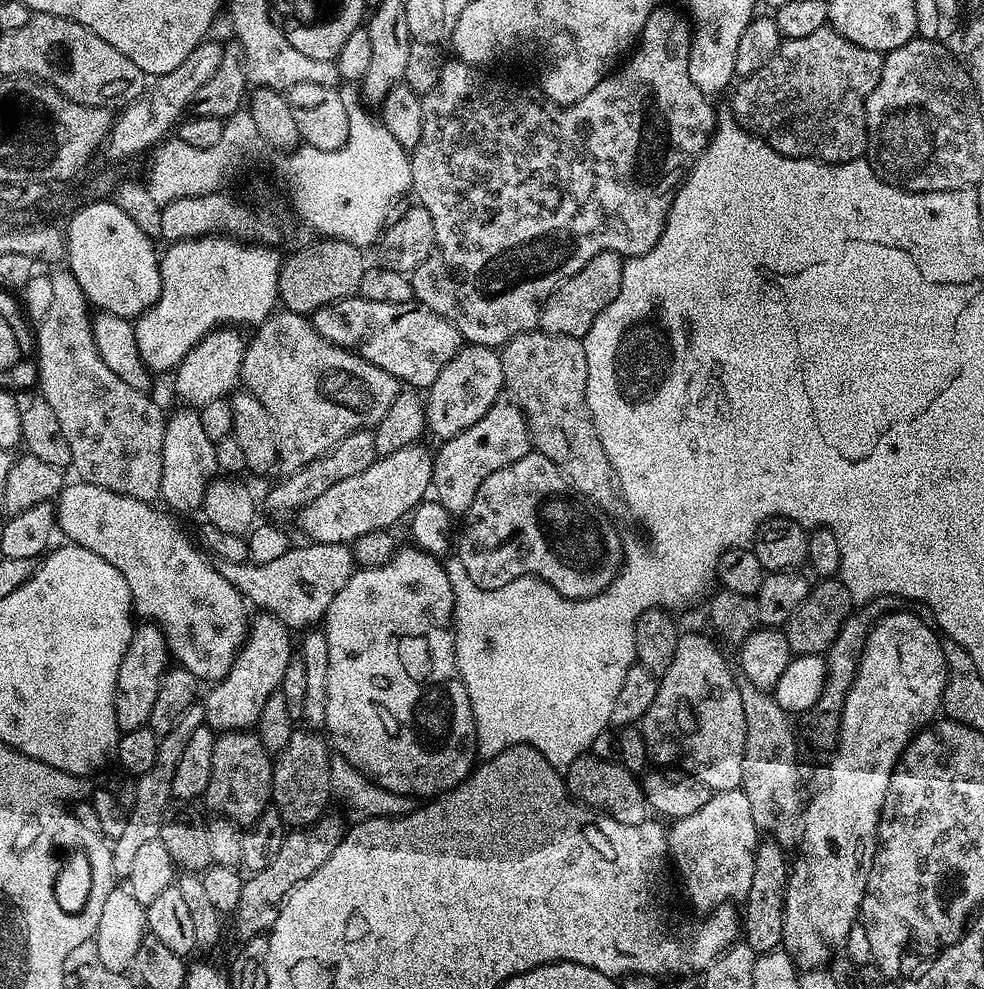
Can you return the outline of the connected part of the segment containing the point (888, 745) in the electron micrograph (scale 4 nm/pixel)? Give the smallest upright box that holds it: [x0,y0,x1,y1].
[782,611,948,970]

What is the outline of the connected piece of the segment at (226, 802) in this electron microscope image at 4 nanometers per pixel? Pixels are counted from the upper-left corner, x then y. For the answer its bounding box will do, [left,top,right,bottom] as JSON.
[203,731,272,826]

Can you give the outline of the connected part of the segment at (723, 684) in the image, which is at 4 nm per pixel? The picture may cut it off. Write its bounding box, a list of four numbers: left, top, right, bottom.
[638,631,746,792]

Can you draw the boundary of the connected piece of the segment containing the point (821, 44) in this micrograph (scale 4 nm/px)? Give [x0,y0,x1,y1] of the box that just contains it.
[730,26,883,164]

